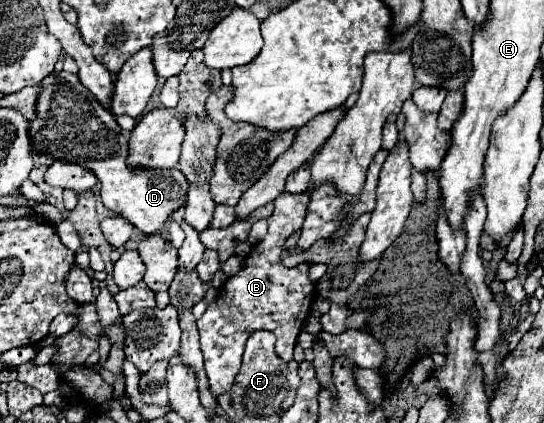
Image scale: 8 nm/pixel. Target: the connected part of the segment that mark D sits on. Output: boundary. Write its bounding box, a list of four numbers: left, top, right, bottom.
[29,71,189,235]

